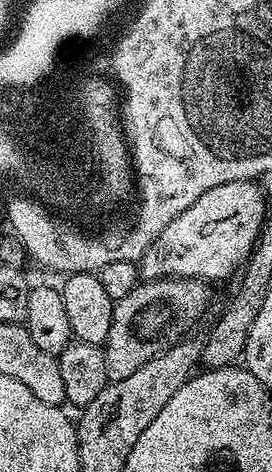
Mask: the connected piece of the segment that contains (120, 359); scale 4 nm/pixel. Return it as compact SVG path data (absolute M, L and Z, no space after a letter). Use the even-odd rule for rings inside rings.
M163 277L157 281L141 280L133 287L125 298L117 300L112 307L112 322L107 343L102 347L106 359L106 371L109 381L126 379L126 375L134 375L142 363L160 357L165 351L181 340L180 329L188 329L208 309L212 301L209 282L194 277Z

